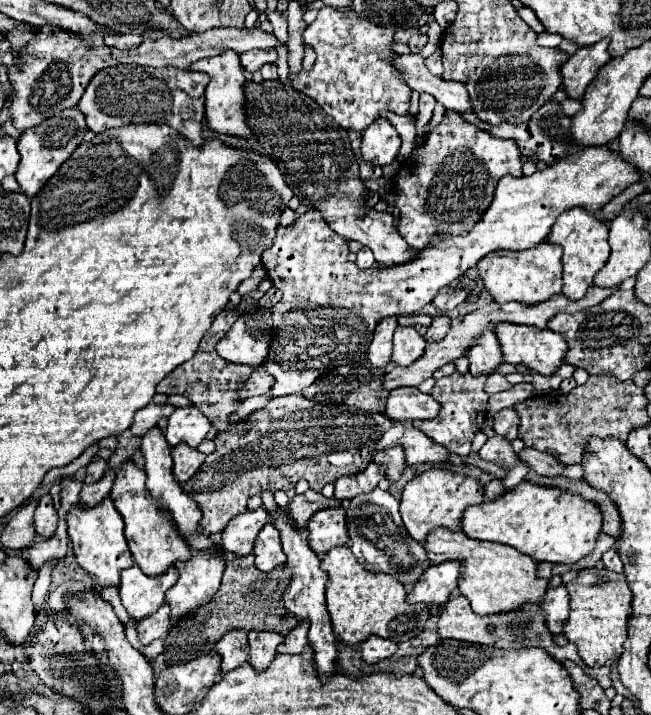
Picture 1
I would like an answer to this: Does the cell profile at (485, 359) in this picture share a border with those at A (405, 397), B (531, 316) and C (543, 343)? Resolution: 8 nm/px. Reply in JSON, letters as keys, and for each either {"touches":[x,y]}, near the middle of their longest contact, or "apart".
{"A":"apart","B":{"touches":[480,340]},"C":{"touches":[499,346]}}

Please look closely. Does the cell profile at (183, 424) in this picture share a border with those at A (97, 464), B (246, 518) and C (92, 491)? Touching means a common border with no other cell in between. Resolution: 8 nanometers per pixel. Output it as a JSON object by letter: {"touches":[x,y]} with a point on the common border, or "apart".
{"A":"apart","B":"apart","C":"apart"}

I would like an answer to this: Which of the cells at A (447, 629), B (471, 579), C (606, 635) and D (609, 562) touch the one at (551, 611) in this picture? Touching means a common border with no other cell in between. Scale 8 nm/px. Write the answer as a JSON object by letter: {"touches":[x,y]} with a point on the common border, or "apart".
{"A":{"touches":[545,618]},"B":{"touches":[543,593]},"C":{"touches":[568,609]},"D":"apart"}

